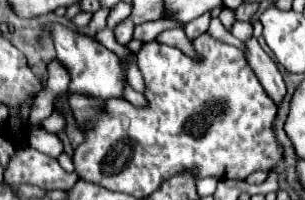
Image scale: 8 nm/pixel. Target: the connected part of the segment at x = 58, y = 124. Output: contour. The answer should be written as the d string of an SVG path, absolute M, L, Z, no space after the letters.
M55 110L49 118L43 120L41 126L43 126L47 132L61 132L61 130L65 128L65 124L67 124L67 122L65 122L65 112L63 112L63 110Z

